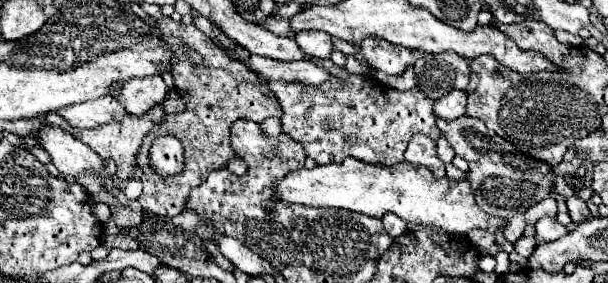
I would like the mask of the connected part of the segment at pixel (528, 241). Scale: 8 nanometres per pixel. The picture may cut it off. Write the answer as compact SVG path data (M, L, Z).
M521 236L521 238L515 242L515 252L519 252L521 256L527 258L527 256L535 250L535 246L537 246L537 242L535 242L533 236Z

